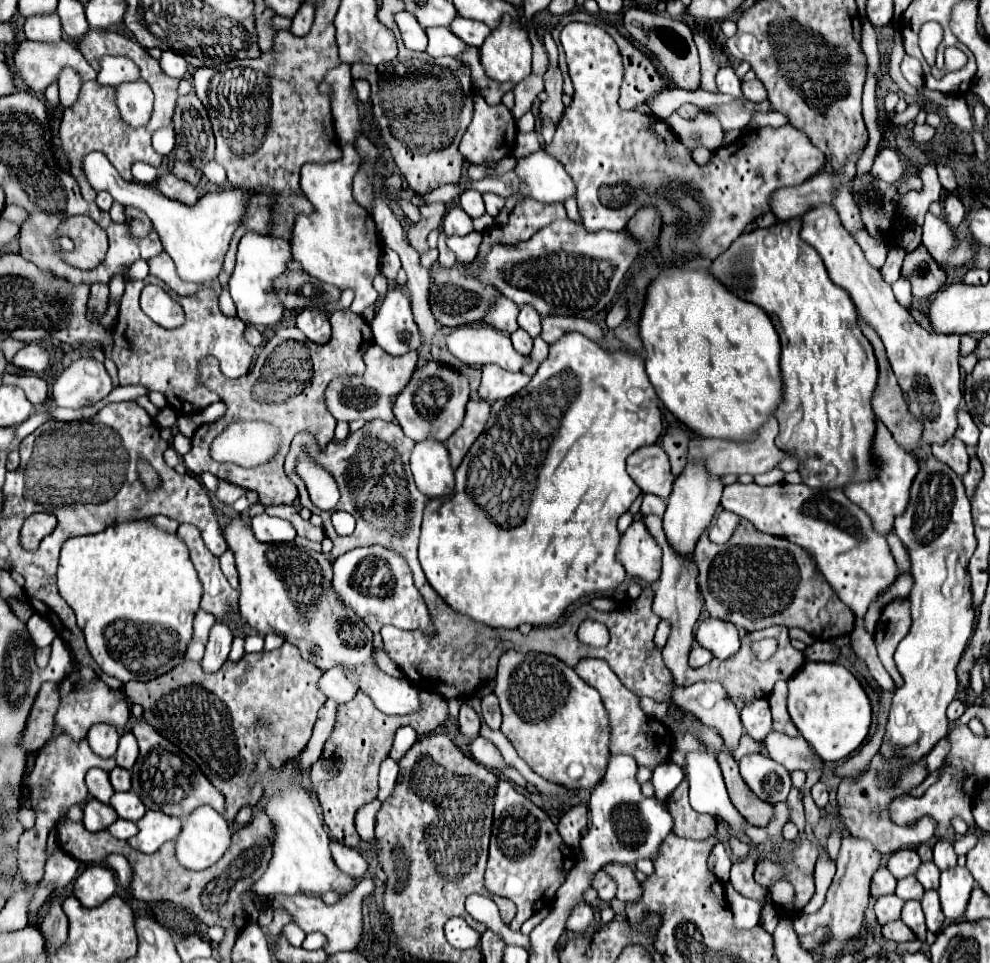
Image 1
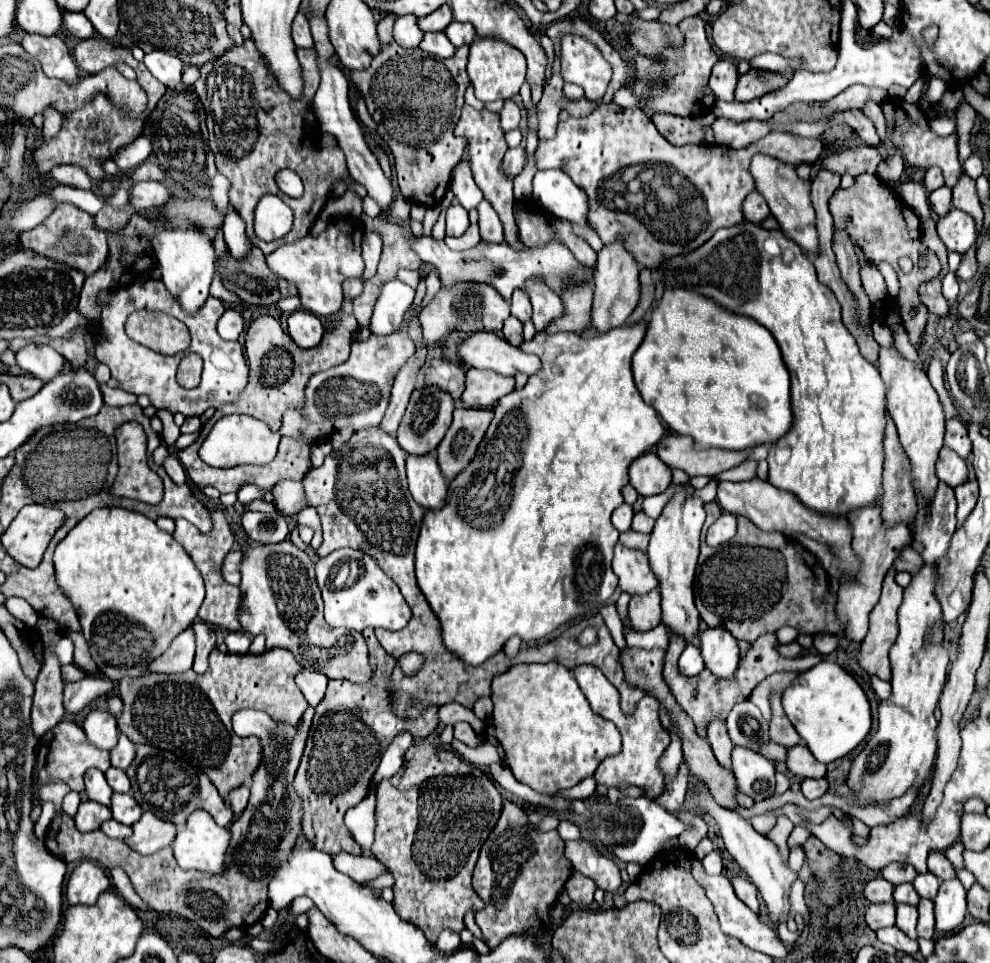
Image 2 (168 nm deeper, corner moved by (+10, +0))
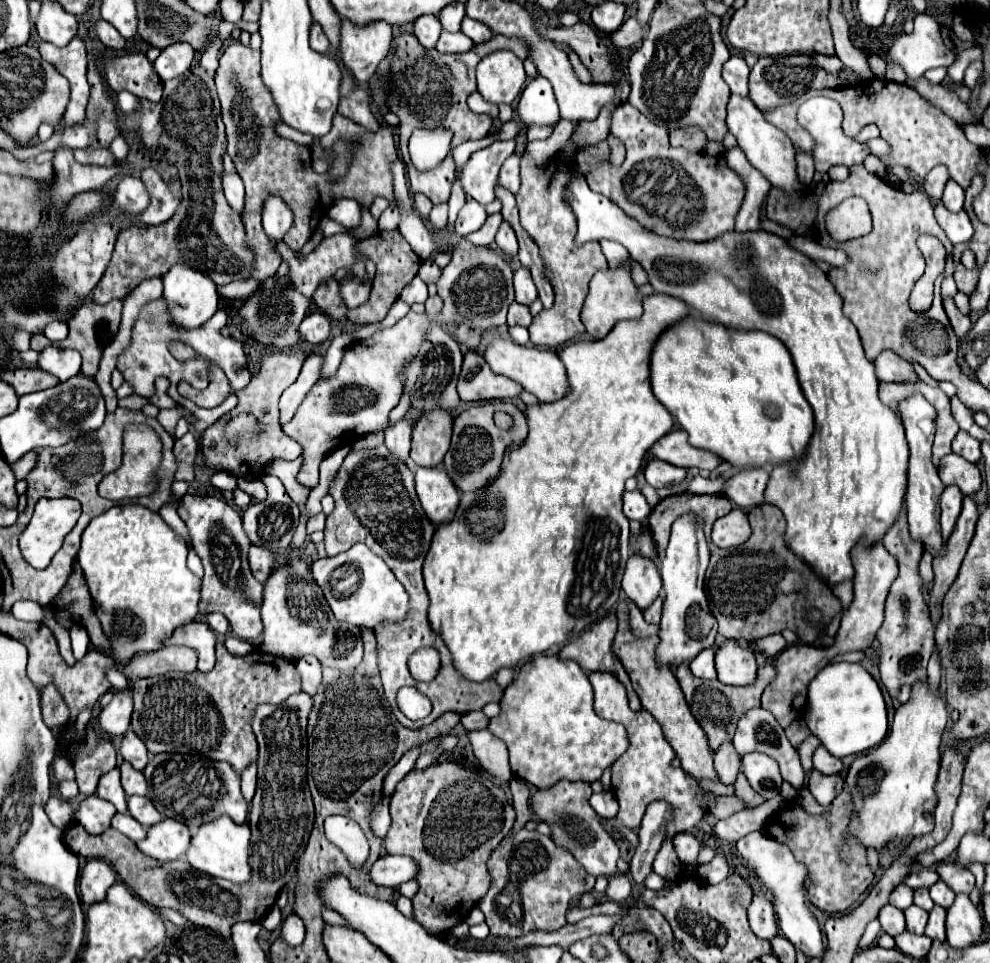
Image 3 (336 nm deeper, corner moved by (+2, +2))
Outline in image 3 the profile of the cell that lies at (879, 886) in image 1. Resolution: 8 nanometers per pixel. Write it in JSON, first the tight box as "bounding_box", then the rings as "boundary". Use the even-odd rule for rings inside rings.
{"bounding_box":[890,885,914,909],"boundary":[[[900,885],[896,887],[896,891],[892,891],[892,899],[890,899],[890,905],[898,907],[898,909],[908,909],[910,905],[914,903],[914,891],[906,885]]]}

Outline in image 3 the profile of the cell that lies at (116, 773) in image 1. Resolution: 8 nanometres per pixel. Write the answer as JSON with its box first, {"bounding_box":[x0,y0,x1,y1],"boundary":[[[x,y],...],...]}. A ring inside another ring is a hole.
{"bounding_box":[120,761,148,797],"boundary":[[[126,761],[122,763],[120,771],[122,771],[122,787],[124,787],[128,797],[132,797],[132,795],[146,795],[148,793],[148,783],[146,783],[142,771],[136,771]]]}

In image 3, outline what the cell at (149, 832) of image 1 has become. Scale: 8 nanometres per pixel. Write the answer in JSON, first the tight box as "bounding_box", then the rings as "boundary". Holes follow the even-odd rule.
{"bounding_box":[136,819,190,861],"boundary":[[[164,819],[162,823],[152,825],[148,829],[148,837],[136,845],[144,855],[158,861],[180,859],[190,845],[190,831],[184,823],[178,823],[176,819]]]}

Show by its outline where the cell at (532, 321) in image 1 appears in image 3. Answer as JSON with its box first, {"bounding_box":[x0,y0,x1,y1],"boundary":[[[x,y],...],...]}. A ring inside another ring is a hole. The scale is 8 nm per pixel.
{"bounding_box":[514,265,538,305],"boundary":[[[520,265],[514,271],[514,289],[516,289],[516,301],[522,305],[530,305],[538,297],[538,291],[534,287],[534,281],[530,277],[528,267]]]}

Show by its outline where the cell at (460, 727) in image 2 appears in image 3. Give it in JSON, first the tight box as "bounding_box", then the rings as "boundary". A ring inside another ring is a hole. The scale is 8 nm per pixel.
{"bounding_box":[468,729,514,783],"boundary":[[[488,729],[470,731],[468,737],[470,737],[472,749],[474,749],[474,757],[478,759],[482,769],[488,771],[498,781],[508,783],[514,775],[512,775],[510,765],[508,765],[506,745],[500,739],[496,739]]]}

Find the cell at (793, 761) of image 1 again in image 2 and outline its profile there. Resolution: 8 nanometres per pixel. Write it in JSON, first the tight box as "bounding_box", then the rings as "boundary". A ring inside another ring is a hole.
{"bounding_box":[786,743,826,779],"boundary":[[[798,743],[788,749],[786,767],[788,767],[788,771],[792,771],[800,779],[806,779],[806,777],[822,779],[826,775],[826,765],[818,763],[804,743]]]}

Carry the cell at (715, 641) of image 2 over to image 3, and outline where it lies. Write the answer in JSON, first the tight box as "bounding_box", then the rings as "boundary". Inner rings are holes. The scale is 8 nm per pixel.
{"bounding_box":[716,639,756,685],"boundary":[[[726,639],[716,651],[716,671],[724,685],[752,685],[756,681],[754,653]]]}

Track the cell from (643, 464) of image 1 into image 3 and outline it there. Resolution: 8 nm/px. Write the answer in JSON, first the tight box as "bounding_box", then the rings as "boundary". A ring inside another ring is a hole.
{"bounding_box":[644,459,686,489],"boundary":[[[652,459],[646,465],[644,475],[646,475],[646,481],[654,489],[660,489],[660,487],[668,487],[668,485],[674,485],[674,483],[682,483],[686,479],[686,469],[658,461],[658,459]]]}

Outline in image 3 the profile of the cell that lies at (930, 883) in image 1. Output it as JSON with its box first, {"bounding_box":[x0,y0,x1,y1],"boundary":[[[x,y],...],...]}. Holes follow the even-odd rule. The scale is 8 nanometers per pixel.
{"bounding_box":[930,881,956,909],"boundary":[[[938,881],[936,885],[932,885],[932,887],[930,887],[930,897],[932,897],[932,901],[934,901],[936,905],[940,905],[940,907],[948,909],[948,907],[954,903],[956,893],[954,893],[946,883]]]}

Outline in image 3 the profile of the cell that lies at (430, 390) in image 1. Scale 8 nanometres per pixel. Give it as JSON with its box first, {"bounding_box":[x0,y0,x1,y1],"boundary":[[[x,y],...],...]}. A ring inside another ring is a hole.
{"bounding_box":[410,411,452,467],"boundary":[[[430,411],[414,425],[410,459],[418,467],[438,467],[450,447],[452,415],[448,411]]]}

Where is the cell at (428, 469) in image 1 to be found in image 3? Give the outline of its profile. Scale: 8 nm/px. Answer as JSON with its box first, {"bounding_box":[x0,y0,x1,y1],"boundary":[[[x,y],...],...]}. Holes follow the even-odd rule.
{"bounding_box":[416,467,460,525],"boundary":[[[442,467],[416,469],[416,493],[424,515],[432,525],[442,525],[454,519],[460,495]]]}

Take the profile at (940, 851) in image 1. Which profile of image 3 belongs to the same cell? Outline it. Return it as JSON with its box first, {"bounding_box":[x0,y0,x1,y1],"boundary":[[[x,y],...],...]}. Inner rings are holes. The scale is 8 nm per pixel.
{"bounding_box":[936,861,974,895],"boundary":[[[950,861],[938,863],[936,871],[940,875],[940,879],[954,891],[954,893],[966,893],[970,895],[970,891],[974,889],[974,875],[968,869],[960,869]]]}

